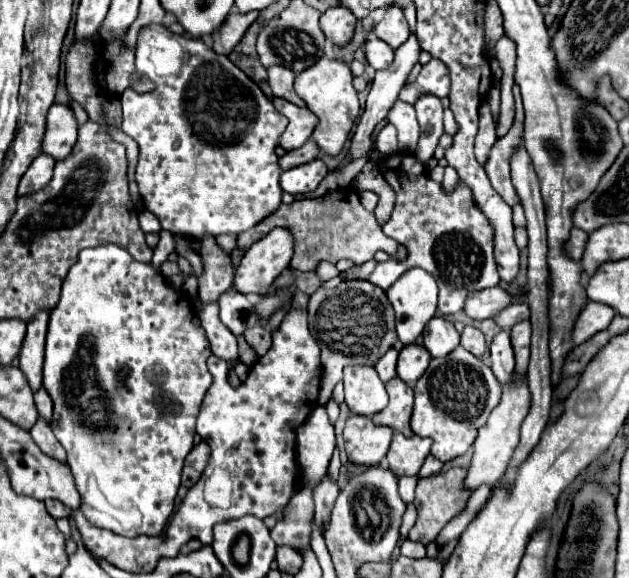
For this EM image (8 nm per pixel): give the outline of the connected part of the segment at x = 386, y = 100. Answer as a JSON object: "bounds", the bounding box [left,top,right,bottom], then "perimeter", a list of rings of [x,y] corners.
{"bounds":[349,35,421,161],"perimeter":[[[411,35],[411,37],[407,39],[407,43],[403,43],[403,45],[395,51],[395,61],[391,63],[389,71],[383,69],[383,71],[377,71],[377,73],[375,73],[375,79],[373,79],[371,91],[369,91],[369,95],[367,95],[365,111],[363,111],[361,121],[359,121],[359,125],[357,125],[357,131],[355,131],[353,139],[351,139],[351,147],[349,147],[349,157],[351,157],[351,161],[361,159],[361,157],[367,157],[367,155],[371,153],[371,147],[373,147],[373,143],[371,143],[371,135],[373,135],[377,123],[383,121],[383,119],[387,117],[387,111],[389,111],[389,109],[393,107],[393,103],[397,101],[399,89],[405,85],[407,75],[411,73],[413,65],[415,65],[417,59],[419,59],[419,53],[421,53],[421,49],[419,49],[419,41],[417,41],[415,35]]]}

